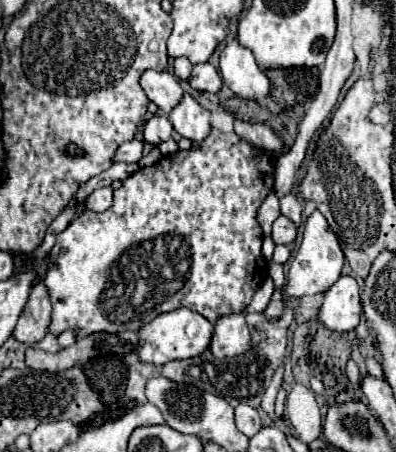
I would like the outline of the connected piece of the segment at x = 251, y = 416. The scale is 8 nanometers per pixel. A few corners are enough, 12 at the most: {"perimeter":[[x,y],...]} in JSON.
{"perimeter":[[251,406],[235,408],[235,424],[245,436],[261,430],[259,412]]}

